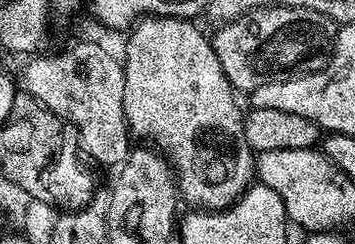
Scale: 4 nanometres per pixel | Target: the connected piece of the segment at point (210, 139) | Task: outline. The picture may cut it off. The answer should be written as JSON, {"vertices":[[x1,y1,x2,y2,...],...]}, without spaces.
{"vertices":[[147,17,128,30,123,56,123,111,132,136,152,143,167,158,178,194,198,210,216,211,233,205,254,184,255,154,247,143,245,113,237,106,238,94,219,67,212,40,193,24,197,23,183,17]]}

